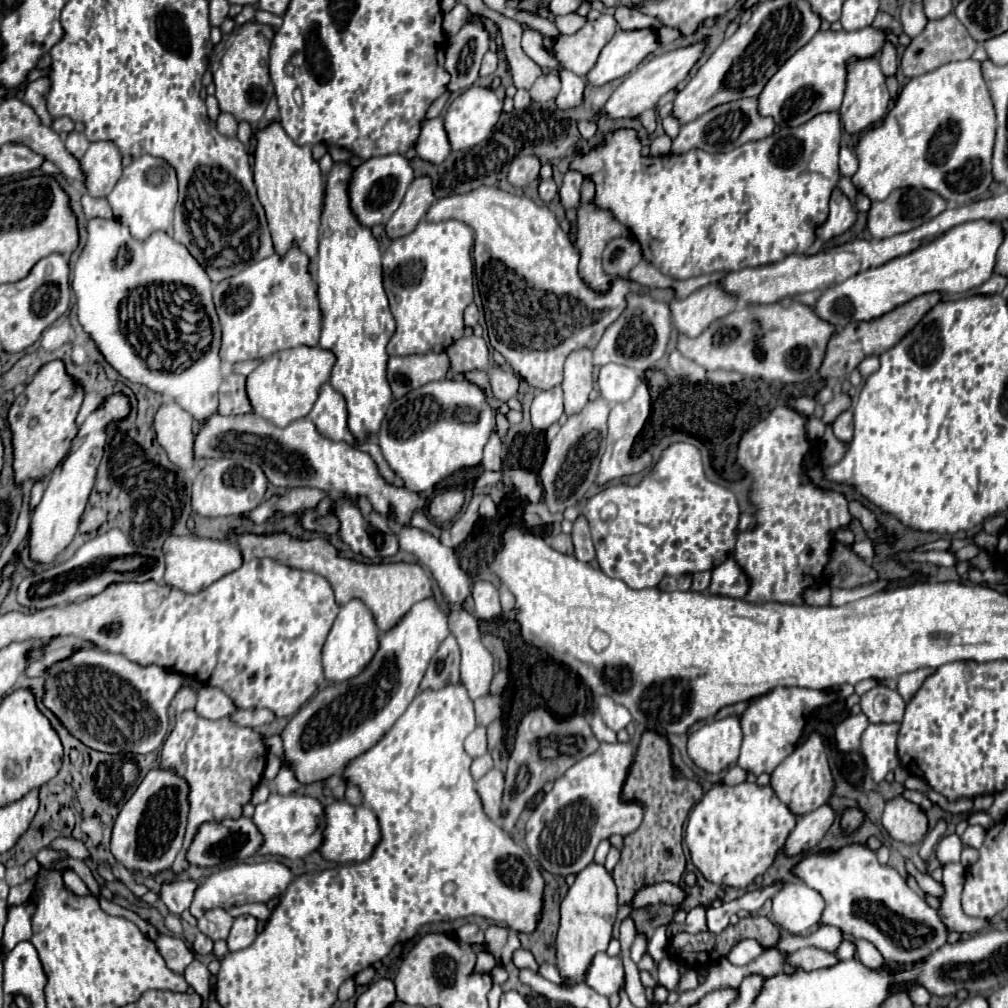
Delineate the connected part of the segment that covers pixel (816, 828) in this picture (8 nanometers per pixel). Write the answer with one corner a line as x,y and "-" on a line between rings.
823,804
813,812
799,816
795,830
789,834
789,840
785,842
787,854
795,856
813,850
819,844
819,840
827,834
827,830
833,826
837,816
837,810
829,804

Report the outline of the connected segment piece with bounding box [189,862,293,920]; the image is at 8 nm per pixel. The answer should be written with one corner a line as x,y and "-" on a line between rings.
259,862
259,864
237,864
233,868
225,868
219,870
215,874
211,874
209,878
205,878
193,898
191,904
191,914
199,920
201,914
205,914
211,908
225,908
229,910
231,906
241,906
247,902
269,902
277,896
281,896
287,886
293,880
293,872
281,864
281,862

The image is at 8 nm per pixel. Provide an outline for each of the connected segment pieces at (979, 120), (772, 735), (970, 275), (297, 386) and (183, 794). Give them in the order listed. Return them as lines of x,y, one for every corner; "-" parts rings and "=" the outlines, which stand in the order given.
959,60
959,62
949,62
949,64
943,64
939,66
937,70
933,72
927,72
927,74
921,74
921,76
915,76
911,78
903,90
899,92
897,96
897,102
895,106
887,112
887,116
881,120
881,124
875,124
873,128
865,130
861,134
861,138
857,140
855,144
855,152
857,152
857,158
859,158
859,168
857,172
851,176
853,180
853,186
859,194
865,194
869,196
873,202
875,200
885,200
885,196
889,196
889,192
893,192
895,188
929,188
937,194
941,194
949,204
967,204
971,200
975,200
977,196
981,196
993,182
993,176
991,176
991,154
993,154
993,138
995,138
995,110
993,110
993,100
989,96
989,90
985,86
985,80
981,76
981,64
977,60
=
773,688
767,694
761,694
753,700
749,700
747,710
741,714
741,730
743,730
743,746
741,746
741,754
737,764
747,770
753,772
755,776
759,776
761,772
771,774
783,760
785,756
789,756
807,722
807,716
823,706
833,702
835,696
833,694
825,694
823,690
807,690
807,688
=
973,220
953,226
935,240
921,244
917,250
893,258
887,264
869,268
869,272
859,272
849,280
827,288
817,298
813,306
817,316
835,328
843,328
851,320
873,320
885,312
929,292
963,294
985,284
995,272
997,250
1005,240
1005,230
999,222
=
291,348
279,350
267,356
249,376
247,376
247,396
251,408
257,416
269,420
275,426
287,426
309,414
313,408
321,384
329,382
335,356
323,348
=
153,768
113,824
111,852
125,868
157,874
169,868
183,848
189,820
189,784
175,768

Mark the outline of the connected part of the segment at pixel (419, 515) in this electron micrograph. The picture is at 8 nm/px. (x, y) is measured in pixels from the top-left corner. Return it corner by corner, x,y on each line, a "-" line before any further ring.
415,510
413,512
413,518
411,518
411,524
413,526
417,526
417,528
425,528
425,532
433,532
433,536
439,536
441,534
441,530
445,528
445,526
435,526
435,524
431,524
429,522
429,518
421,512
421,510

